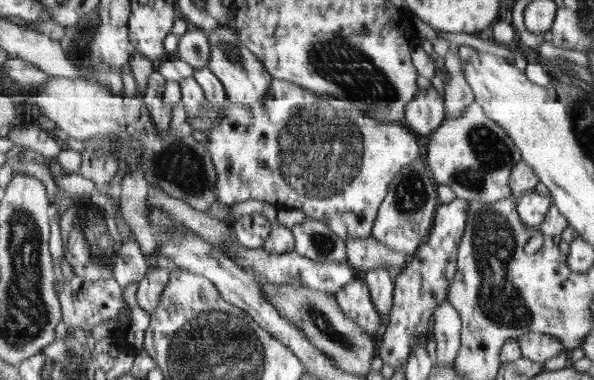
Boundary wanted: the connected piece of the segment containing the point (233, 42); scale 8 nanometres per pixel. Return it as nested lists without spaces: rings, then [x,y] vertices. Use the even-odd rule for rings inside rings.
[[[219,25],[209,34],[209,37],[212,51],[208,67],[224,83],[228,99],[235,104],[245,105],[262,100],[269,93],[269,85],[271,85],[273,75],[269,73],[261,61],[257,60],[253,51],[242,43],[239,34],[237,38],[229,28]]]

